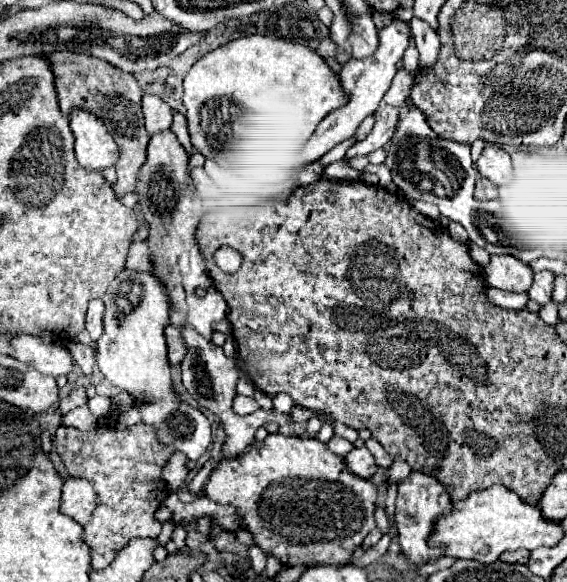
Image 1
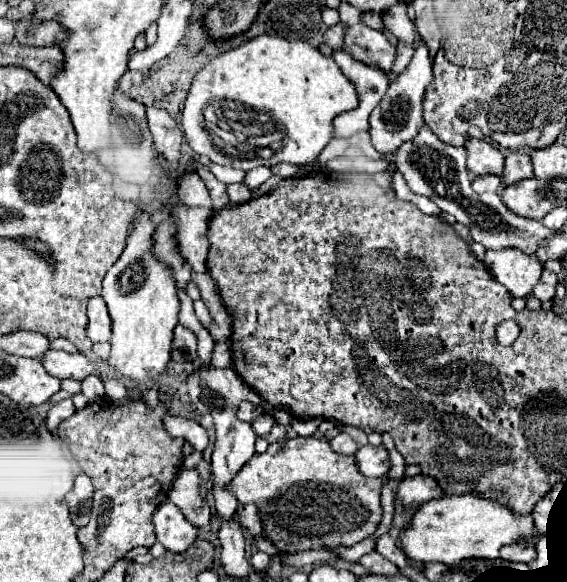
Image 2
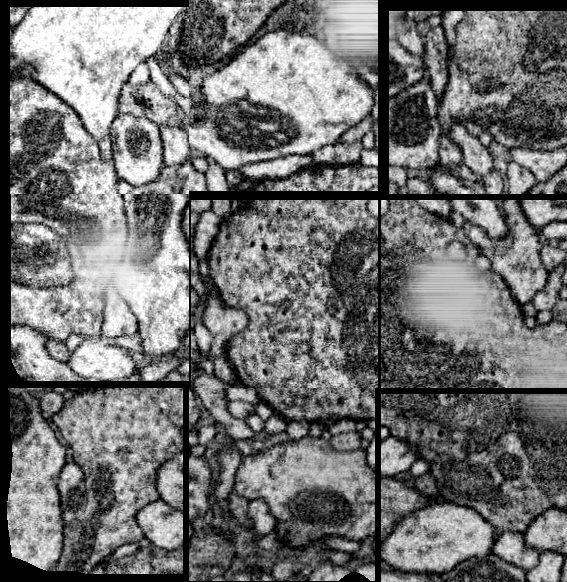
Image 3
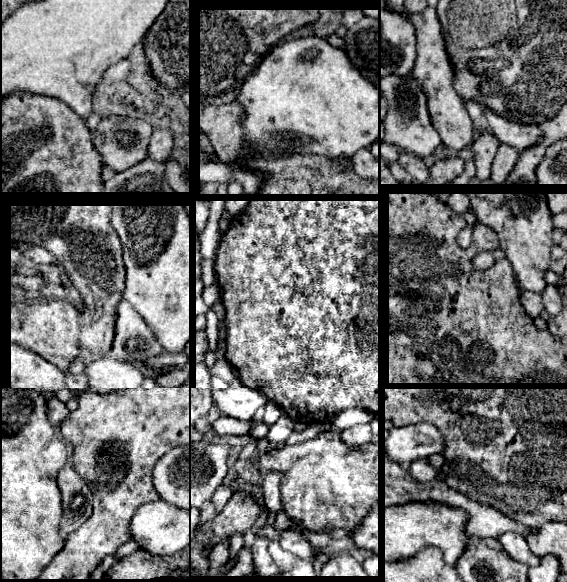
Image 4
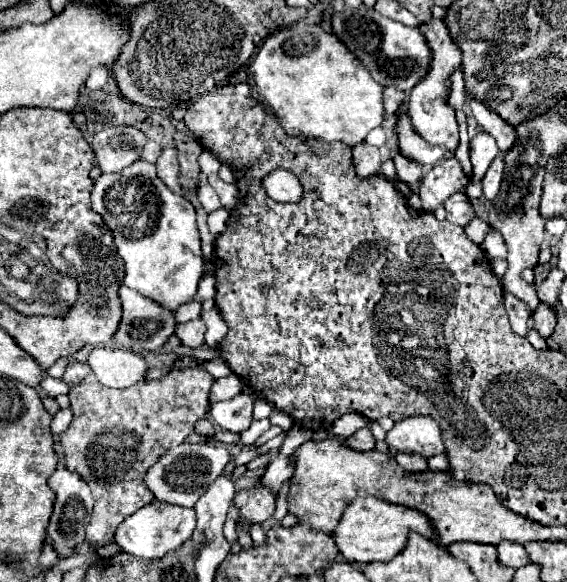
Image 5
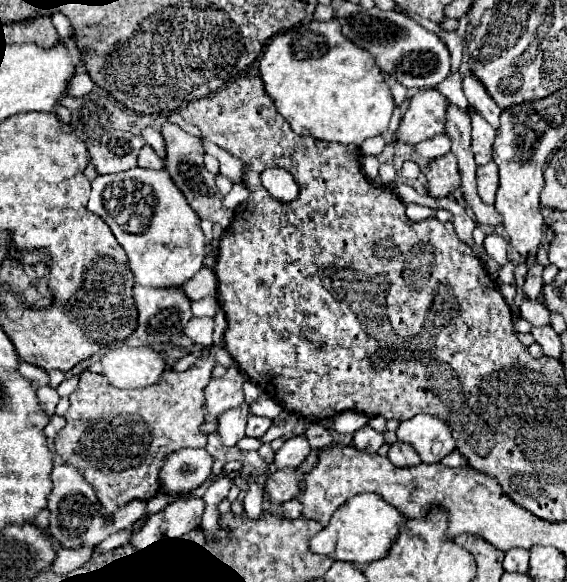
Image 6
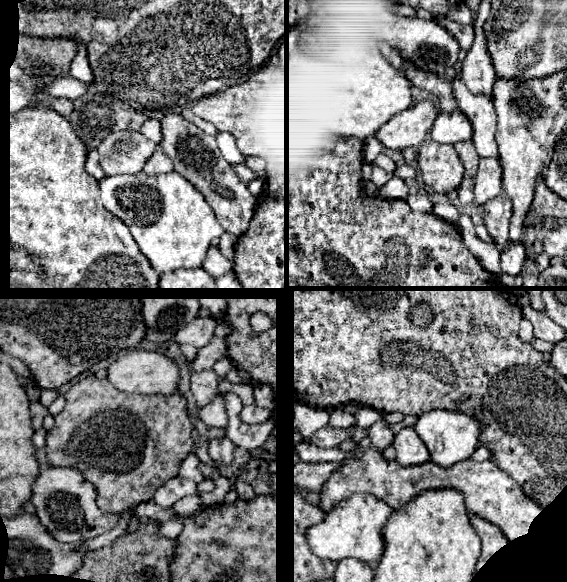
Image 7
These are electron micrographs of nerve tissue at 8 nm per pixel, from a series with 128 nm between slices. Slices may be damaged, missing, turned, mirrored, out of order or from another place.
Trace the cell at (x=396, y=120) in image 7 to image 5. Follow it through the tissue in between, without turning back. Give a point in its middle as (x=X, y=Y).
(x=435, y=120)

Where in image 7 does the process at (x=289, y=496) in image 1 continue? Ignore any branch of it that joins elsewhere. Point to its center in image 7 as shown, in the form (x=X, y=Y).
(x=488, y=492)

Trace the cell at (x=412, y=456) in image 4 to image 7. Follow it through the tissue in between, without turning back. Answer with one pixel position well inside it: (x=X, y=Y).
(x=452, y=437)

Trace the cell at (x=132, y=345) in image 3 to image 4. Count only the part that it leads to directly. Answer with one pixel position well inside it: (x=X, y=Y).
(x=166, y=361)

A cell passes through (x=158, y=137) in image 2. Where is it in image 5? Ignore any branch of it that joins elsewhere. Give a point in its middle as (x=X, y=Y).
(x=152, y=152)

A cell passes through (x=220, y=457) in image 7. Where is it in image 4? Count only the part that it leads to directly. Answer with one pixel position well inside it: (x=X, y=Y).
(x=240, y=403)

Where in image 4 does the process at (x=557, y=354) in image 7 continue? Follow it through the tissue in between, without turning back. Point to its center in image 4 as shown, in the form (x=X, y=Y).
(x=552, y=296)

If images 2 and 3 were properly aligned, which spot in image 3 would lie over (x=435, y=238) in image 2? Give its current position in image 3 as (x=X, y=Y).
(x=438, y=243)

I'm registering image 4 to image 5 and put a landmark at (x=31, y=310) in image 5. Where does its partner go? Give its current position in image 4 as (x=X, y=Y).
(x=41, y=322)

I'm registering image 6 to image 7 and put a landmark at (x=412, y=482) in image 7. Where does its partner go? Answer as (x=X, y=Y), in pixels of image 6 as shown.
(x=402, y=483)

